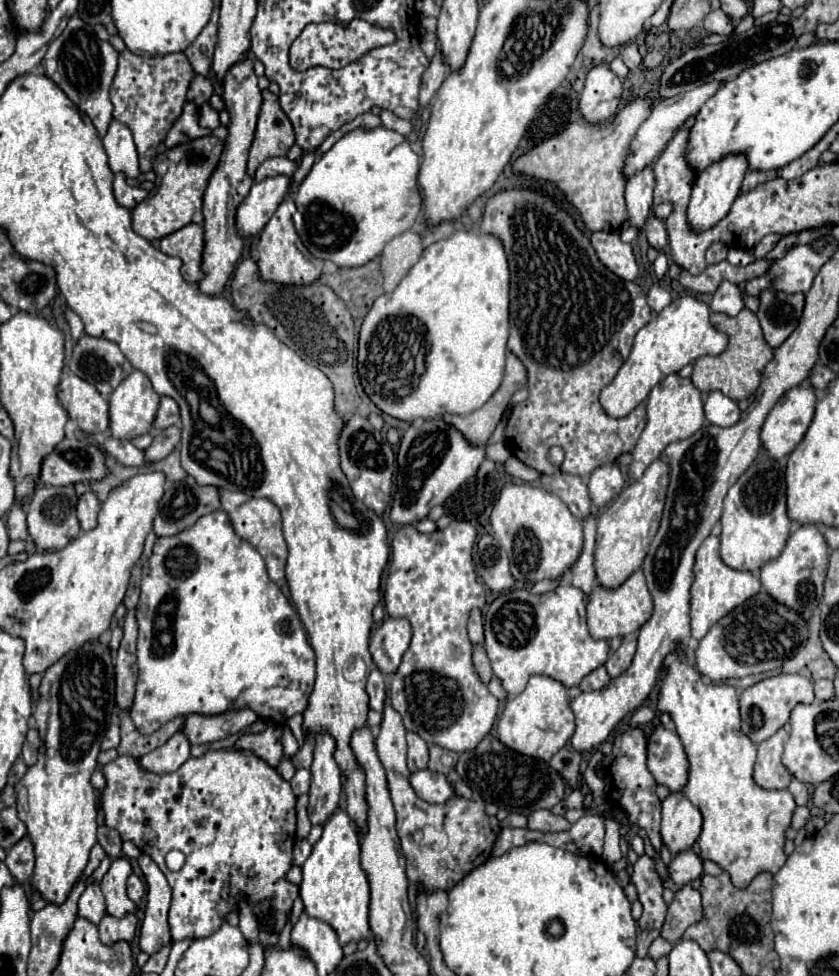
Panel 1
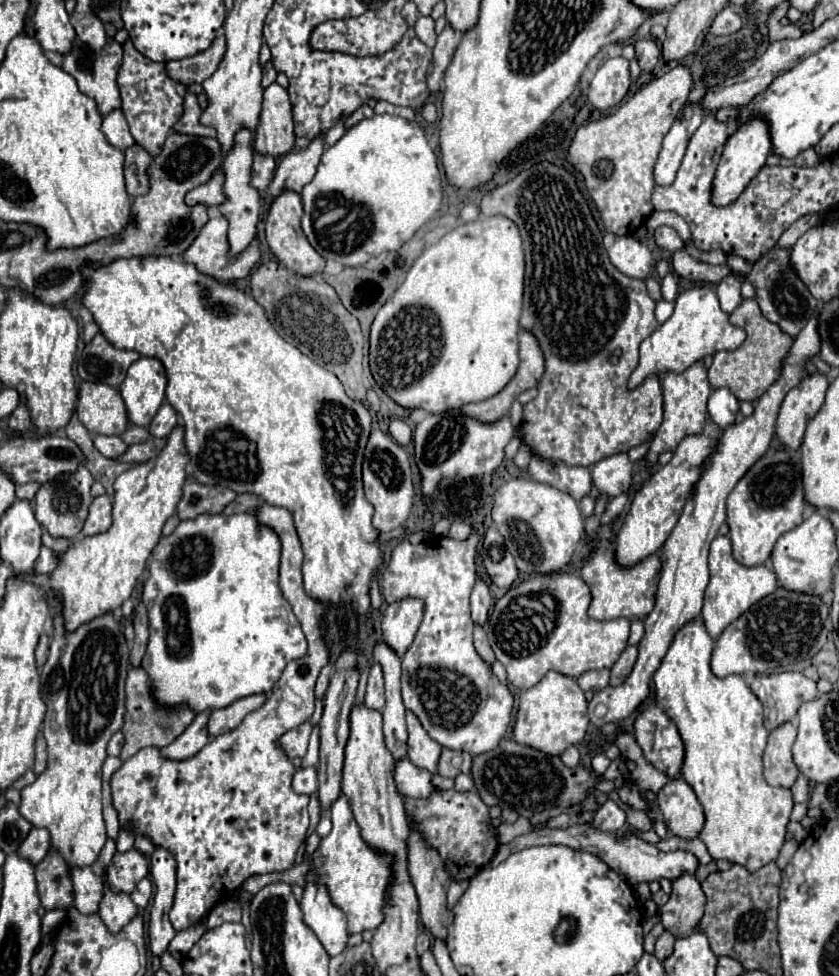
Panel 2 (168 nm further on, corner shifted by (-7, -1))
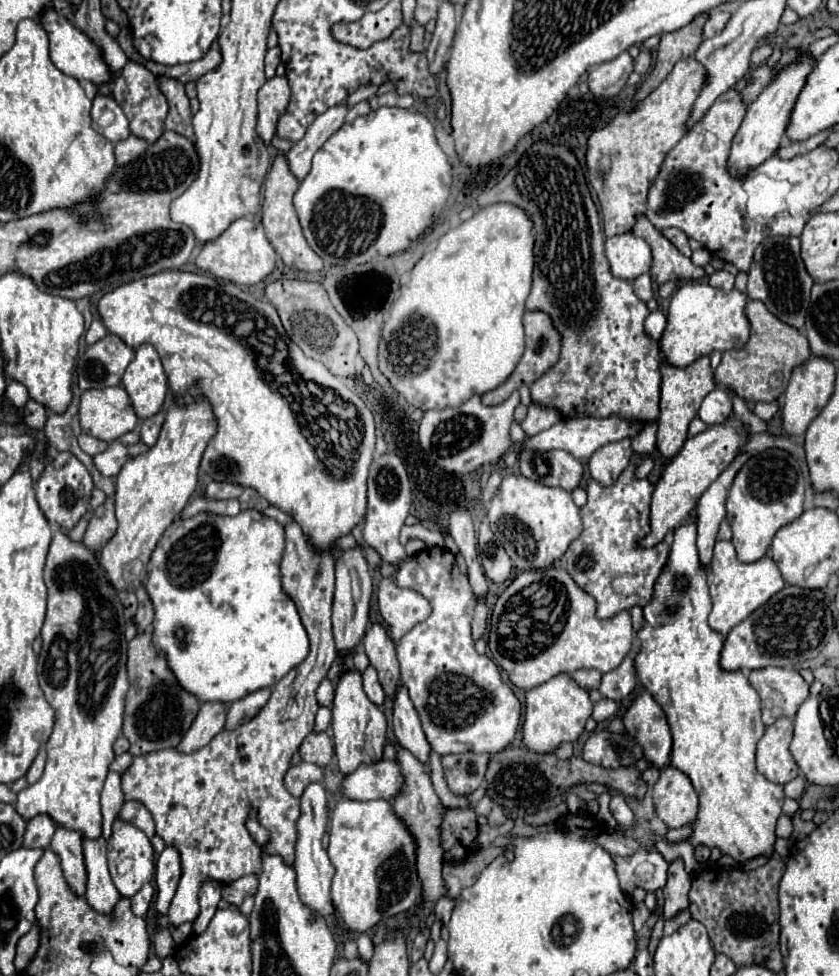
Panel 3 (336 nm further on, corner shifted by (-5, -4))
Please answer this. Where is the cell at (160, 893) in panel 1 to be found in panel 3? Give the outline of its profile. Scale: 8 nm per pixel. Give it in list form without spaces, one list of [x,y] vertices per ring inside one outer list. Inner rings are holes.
[[[165,847],[165,851],[157,859],[157,871],[155,871],[155,883],[157,883],[155,907],[159,913],[167,913],[169,903],[177,891],[179,879],[181,879],[179,851],[175,847]]]

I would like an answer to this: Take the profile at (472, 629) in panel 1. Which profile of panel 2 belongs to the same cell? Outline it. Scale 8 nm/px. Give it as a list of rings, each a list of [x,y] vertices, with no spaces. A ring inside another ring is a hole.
[[[479,578],[475,588],[473,588],[473,594],[471,594],[471,618],[477,626],[483,626],[487,622],[487,616],[489,616],[489,608],[491,608],[491,594],[489,594],[489,588],[487,584]]]

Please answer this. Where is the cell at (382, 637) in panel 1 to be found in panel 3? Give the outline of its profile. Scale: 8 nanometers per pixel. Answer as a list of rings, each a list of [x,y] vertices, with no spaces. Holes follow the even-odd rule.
[[[383,577],[377,597],[381,617],[387,623],[393,641],[399,641],[413,625],[425,621],[431,613],[431,605],[421,593],[397,587],[393,577]]]

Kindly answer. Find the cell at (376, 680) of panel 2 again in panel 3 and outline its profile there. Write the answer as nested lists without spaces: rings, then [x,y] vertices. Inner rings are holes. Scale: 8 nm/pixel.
[[[369,665],[369,667],[365,669],[365,673],[363,673],[363,689],[365,689],[367,697],[369,697],[375,705],[383,705],[385,693],[383,693],[379,681],[377,681],[377,671],[375,671],[371,665]]]

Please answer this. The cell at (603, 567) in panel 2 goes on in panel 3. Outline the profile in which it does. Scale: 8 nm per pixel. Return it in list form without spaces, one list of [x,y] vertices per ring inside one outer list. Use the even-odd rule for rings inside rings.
[[[633,463],[609,487],[597,483],[591,477],[587,479],[589,499],[581,507],[583,531],[567,547],[563,555],[563,567],[583,591],[595,597],[599,619],[609,619],[621,611],[629,611],[633,605],[643,607],[653,595],[655,579],[665,567],[669,557],[669,545],[665,541],[649,549],[639,545],[639,541],[649,533],[651,493],[653,485],[649,479],[635,477]]]

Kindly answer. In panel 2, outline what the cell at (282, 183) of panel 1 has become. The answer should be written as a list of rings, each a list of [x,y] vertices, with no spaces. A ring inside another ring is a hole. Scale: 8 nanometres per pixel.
[[[317,138],[305,150],[285,154],[281,164],[277,166],[273,182],[269,184],[269,188],[265,192],[265,202],[271,204],[281,192],[287,192],[287,190],[299,194],[299,190],[307,182],[311,182],[311,178],[315,176],[323,150],[325,150],[323,138]]]

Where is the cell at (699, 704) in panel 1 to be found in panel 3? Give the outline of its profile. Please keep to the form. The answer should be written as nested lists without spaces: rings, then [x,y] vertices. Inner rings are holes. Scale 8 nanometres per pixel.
[[[695,517],[673,531],[673,545],[663,567],[661,575],[655,581],[653,597],[643,607],[643,627],[637,631],[637,639],[641,641],[641,649],[635,657],[635,669],[641,685],[653,695],[653,699],[661,705],[667,715],[673,749],[671,749],[671,765],[689,775],[697,795],[699,795],[699,813],[695,819],[695,829],[691,835],[693,845],[717,847],[725,855],[731,855],[735,861],[747,861],[757,855],[771,855],[775,843],[775,823],[781,815],[783,807],[783,787],[767,781],[755,769],[755,747],[761,735],[765,733],[765,725],[761,723],[759,695],[749,685],[743,671],[725,671],[719,665],[723,635],[713,631],[707,623],[707,615],[711,613],[711,597],[707,585],[707,569],[703,569],[697,553],[697,523]],[[677,579],[685,581],[683,589],[677,589]]]

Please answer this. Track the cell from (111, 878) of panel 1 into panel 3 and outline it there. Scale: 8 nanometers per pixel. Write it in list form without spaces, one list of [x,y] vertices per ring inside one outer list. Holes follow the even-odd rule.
[[[115,817],[113,821],[113,833],[107,845],[107,859],[109,859],[109,871],[111,871],[113,883],[123,897],[133,897],[145,883],[153,879],[155,851],[149,837],[141,829],[137,829],[133,823],[121,821],[119,817]]]

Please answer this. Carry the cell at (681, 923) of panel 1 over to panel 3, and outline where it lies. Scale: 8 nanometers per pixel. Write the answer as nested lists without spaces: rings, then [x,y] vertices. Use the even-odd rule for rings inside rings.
[[[675,859],[673,863],[669,863],[667,883],[663,887],[663,895],[665,895],[663,915],[665,915],[665,919],[671,919],[681,909],[689,907],[689,897],[687,897],[689,889],[691,889],[691,877],[683,869],[683,861]]]

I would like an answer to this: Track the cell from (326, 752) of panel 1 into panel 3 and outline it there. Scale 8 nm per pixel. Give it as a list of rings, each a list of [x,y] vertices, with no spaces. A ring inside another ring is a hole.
[[[357,545],[349,551],[339,553],[335,563],[335,599],[333,599],[333,633],[335,633],[335,645],[341,653],[355,651],[355,647],[361,643],[361,637],[365,635],[367,623],[369,623],[369,601],[373,593],[373,581],[369,565],[363,557],[363,549]]]

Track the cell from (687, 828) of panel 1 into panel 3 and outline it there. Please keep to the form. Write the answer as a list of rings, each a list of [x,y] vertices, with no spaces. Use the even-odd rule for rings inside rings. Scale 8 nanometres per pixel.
[[[671,765],[661,769],[653,787],[653,801],[659,819],[663,819],[667,827],[683,827],[697,819],[699,803],[691,779]]]

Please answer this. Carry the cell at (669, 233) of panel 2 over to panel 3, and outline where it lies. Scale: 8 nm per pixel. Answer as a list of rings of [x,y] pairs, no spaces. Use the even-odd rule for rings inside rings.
[[[665,229],[663,235],[685,255],[685,257],[691,257],[691,247],[689,247],[689,237],[679,231],[679,229]]]

